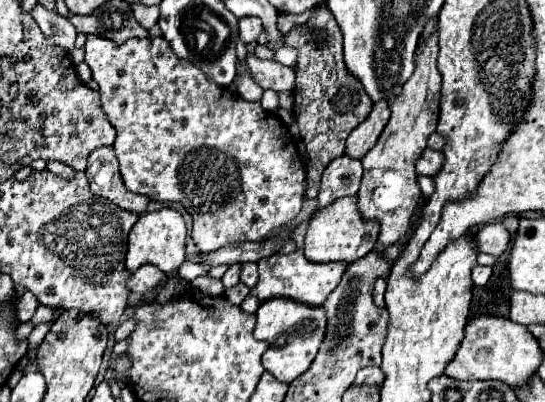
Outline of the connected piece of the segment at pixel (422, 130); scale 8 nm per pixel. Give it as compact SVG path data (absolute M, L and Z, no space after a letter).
M436 16L426 22L422 34L420 34L420 46L426 44L416 52L416 70L408 78L402 94L398 100L390 104L392 116L384 128L384 134L378 138L376 146L366 152L362 158L364 174L362 184L358 190L358 212L366 222L378 222L378 244L390 246L396 240L404 238L410 228L410 218L416 210L418 198L420 198L420 186L418 186L418 174L416 174L416 162L418 156L422 156L422 150L426 148L428 136L436 132L438 122L438 96L442 88L442 78L436 68L436 56L438 56L438 38L436 38Z

